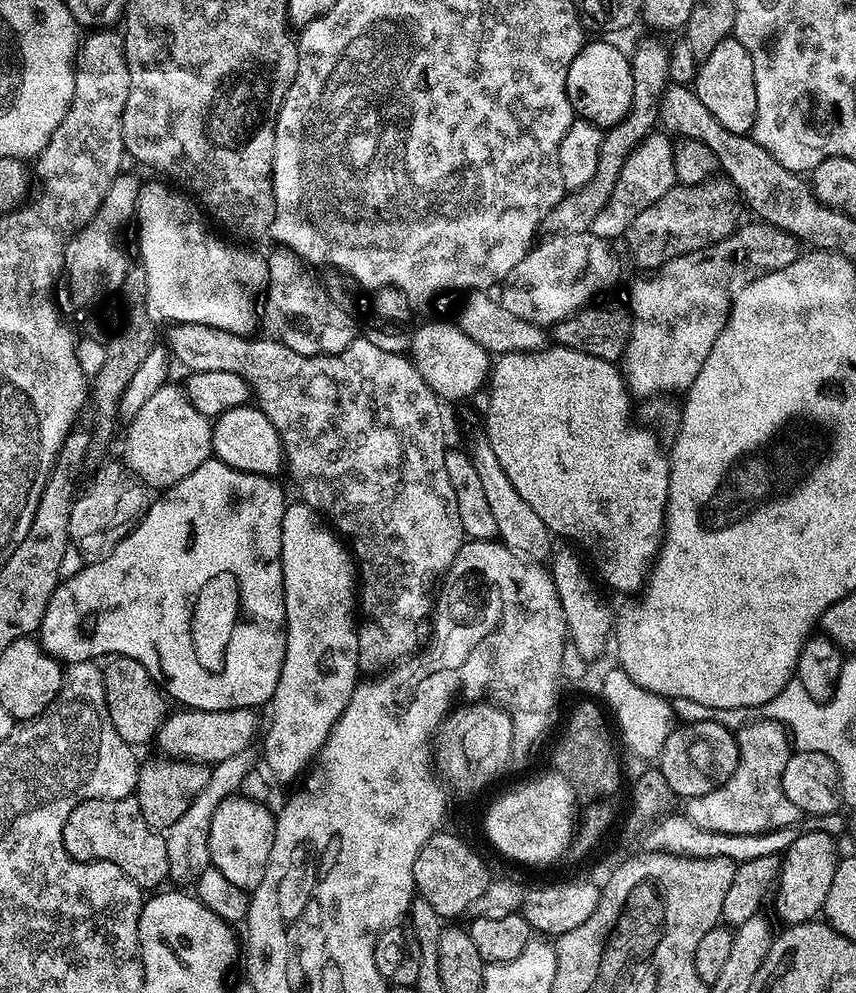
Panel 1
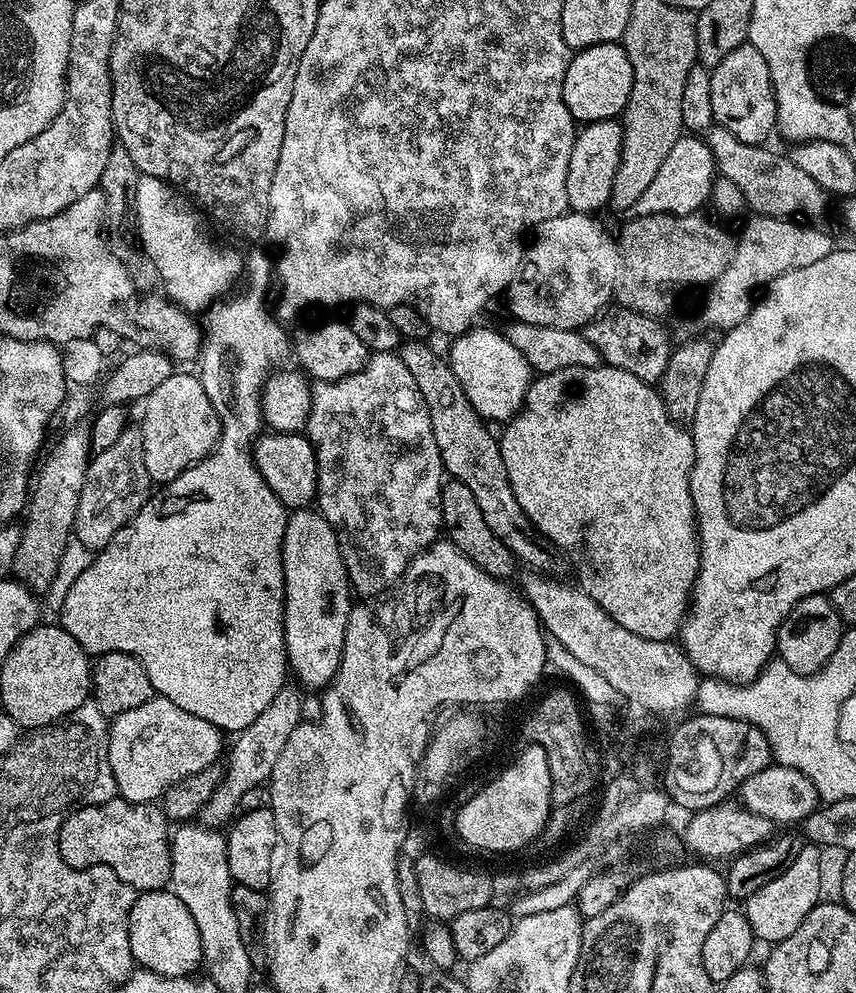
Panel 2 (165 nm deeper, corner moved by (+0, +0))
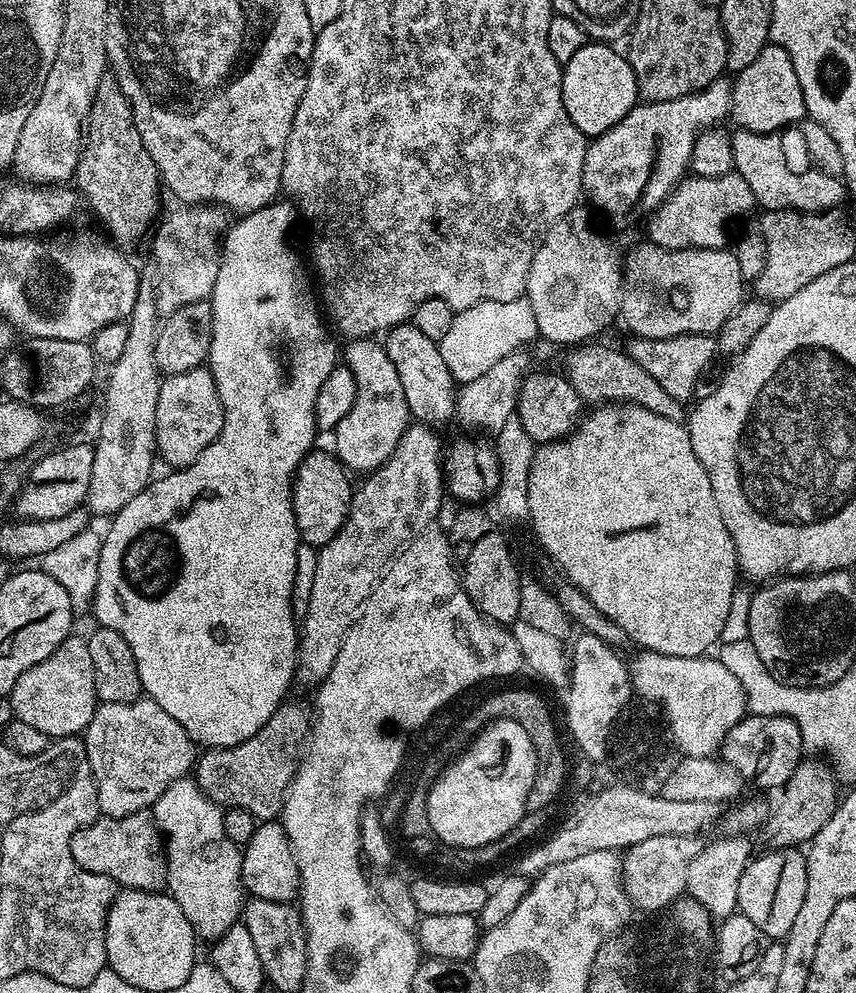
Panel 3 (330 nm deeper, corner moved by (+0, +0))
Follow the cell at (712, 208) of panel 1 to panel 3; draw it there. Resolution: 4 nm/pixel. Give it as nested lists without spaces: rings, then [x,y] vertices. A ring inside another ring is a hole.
[[[643,242],[629,254],[628,260],[623,261],[622,271],[624,274],[624,296],[620,299],[620,316],[622,317],[622,324],[629,328],[629,333],[632,336],[641,336],[642,338],[674,338],[682,334],[702,334],[703,336],[715,334],[719,332],[720,328],[726,322],[726,318],[730,318],[730,314],[734,314],[734,310],[738,305],[744,303],[746,293],[746,281],[742,270],[738,266],[738,258],[735,251],[729,250],[727,247],[718,249],[702,249],[702,248],[688,248],[688,249],[664,249],[659,248],[656,244]]]

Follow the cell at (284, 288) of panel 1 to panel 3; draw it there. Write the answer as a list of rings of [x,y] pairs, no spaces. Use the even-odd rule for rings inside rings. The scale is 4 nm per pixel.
[[[356,338],[349,344],[352,345],[345,352],[343,349],[342,360],[354,374],[358,394],[350,414],[334,429],[334,455],[349,473],[371,474],[394,454],[410,423],[410,413],[398,370],[394,370],[394,362],[390,362],[383,343],[372,338]]]

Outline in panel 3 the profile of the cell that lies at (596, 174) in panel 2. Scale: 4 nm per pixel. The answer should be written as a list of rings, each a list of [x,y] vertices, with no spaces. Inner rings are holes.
[[[721,78],[710,82],[703,92],[691,92],[689,96],[679,96],[673,100],[649,100],[637,103],[635,108],[610,130],[595,137],[586,150],[586,158],[582,166],[582,192],[592,199],[591,207],[600,208],[600,212],[612,224],[620,224],[632,212],[632,207],[642,196],[646,199],[663,201],[674,187],[683,180],[689,171],[691,151],[700,133],[715,129],[719,120],[728,120],[732,111],[732,80]]]

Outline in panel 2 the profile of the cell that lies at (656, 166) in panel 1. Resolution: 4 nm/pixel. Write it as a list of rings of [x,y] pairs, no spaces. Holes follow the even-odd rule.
[[[682,134],[678,142],[674,142],[673,149],[662,162],[658,173],[654,174],[645,193],[635,203],[633,213],[636,216],[649,216],[668,212],[672,216],[686,216],[697,212],[703,203],[705,205],[709,201],[715,177],[715,160],[707,141],[694,134]]]

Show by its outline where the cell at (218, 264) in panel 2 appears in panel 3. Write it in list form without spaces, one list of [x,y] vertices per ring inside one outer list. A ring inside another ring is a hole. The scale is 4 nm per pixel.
[[[273,202],[265,206],[264,209],[254,210],[248,215],[241,215],[228,232],[228,237],[223,237],[222,251],[219,253],[218,259],[220,269],[216,275],[216,284],[212,287],[212,313],[214,314],[214,338],[210,342],[210,354],[208,355],[206,364],[212,369],[212,377],[218,386],[218,398],[222,402],[222,410],[224,411],[224,421],[222,422],[222,432],[218,434],[218,438],[214,438],[214,442],[210,442],[210,446],[206,446],[206,450],[202,450],[202,454],[198,454],[198,458],[190,466],[185,468],[177,468],[169,471],[169,476],[153,479],[140,491],[137,496],[130,498],[130,502],[126,502],[126,506],[122,506],[122,510],[118,510],[115,516],[111,517],[108,533],[105,531],[102,536],[102,558],[98,562],[98,586],[96,593],[90,605],[90,612],[96,615],[95,623],[101,628],[109,628],[110,630],[118,630],[118,634],[122,634],[122,638],[126,638],[126,646],[130,646],[130,650],[134,650],[134,662],[138,666],[138,678],[140,679],[141,689],[146,693],[147,699],[153,700],[158,706],[162,706],[162,710],[166,710],[166,714],[170,714],[170,718],[174,718],[174,722],[178,722],[182,726],[182,730],[186,730],[186,734],[190,734],[193,744],[209,748],[229,748],[235,744],[246,742],[246,738],[250,738],[254,734],[258,734],[258,730],[262,730],[262,726],[266,726],[266,722],[274,714],[274,710],[279,704],[284,703],[289,695],[288,687],[293,687],[294,677],[296,675],[296,662],[298,659],[298,616],[292,611],[292,587],[294,586],[294,566],[296,565],[296,555],[301,546],[300,531],[296,525],[294,518],[294,506],[292,505],[292,485],[296,478],[296,468],[304,461],[307,453],[313,451],[314,445],[308,440],[300,440],[300,444],[296,444],[296,440],[292,440],[292,444],[284,444],[284,448],[280,448],[280,452],[236,452],[236,444],[232,444],[232,436],[256,436],[256,438],[268,438],[268,432],[278,438],[286,432],[290,432],[294,428],[294,422],[298,418],[298,410],[300,410],[300,402],[302,400],[312,400],[315,404],[318,402],[318,390],[322,390],[322,382],[326,382],[326,378],[330,378],[330,374],[338,367],[338,348],[336,352],[336,344],[332,341],[333,333],[324,329],[324,324],[320,321],[321,309],[318,307],[318,300],[312,297],[312,292],[300,280],[288,280],[288,272],[292,272],[296,268],[296,256],[292,253],[292,248],[288,245],[288,231],[292,228],[292,212],[294,216],[294,208],[291,203],[280,204],[281,202]]]

